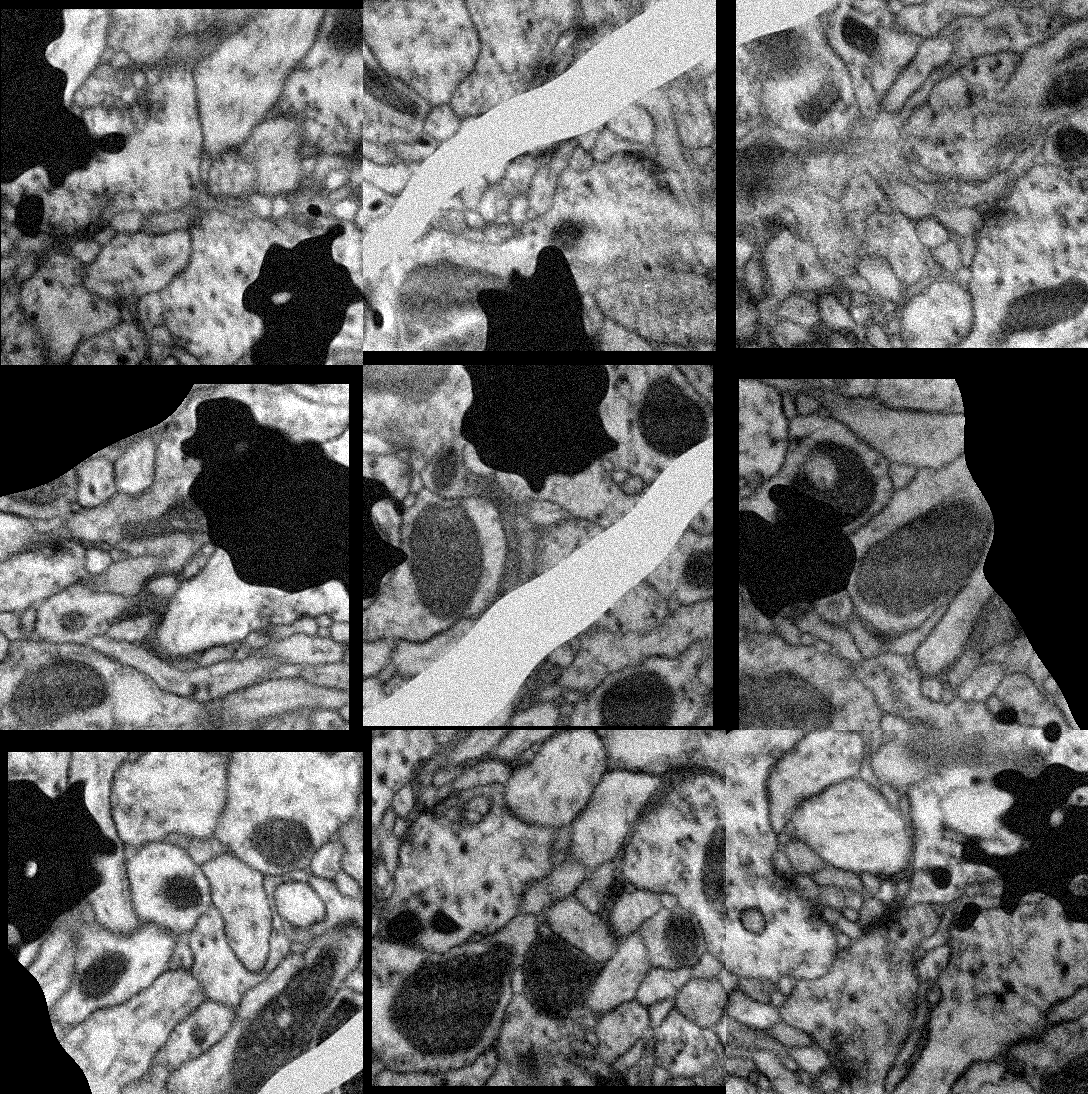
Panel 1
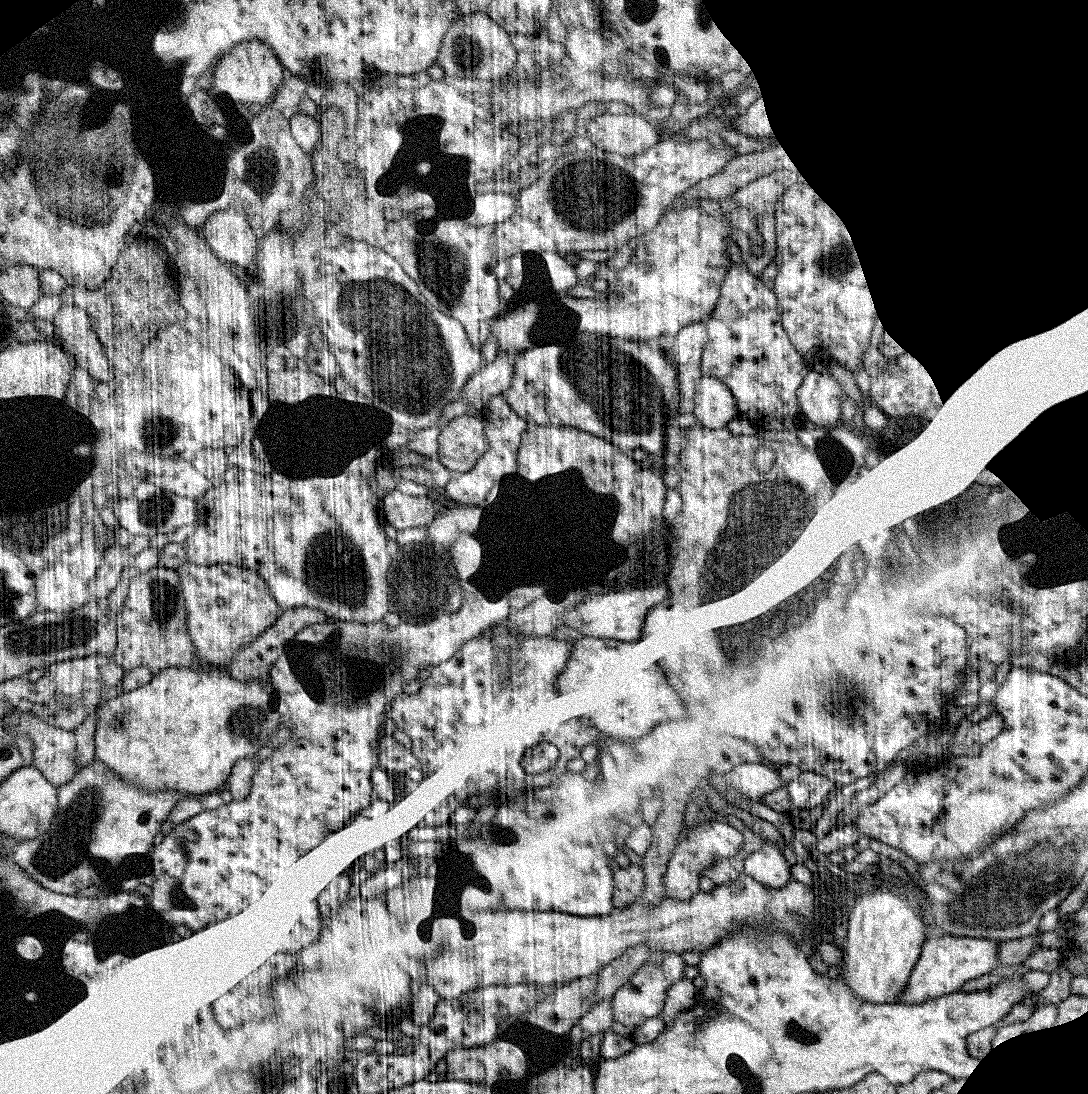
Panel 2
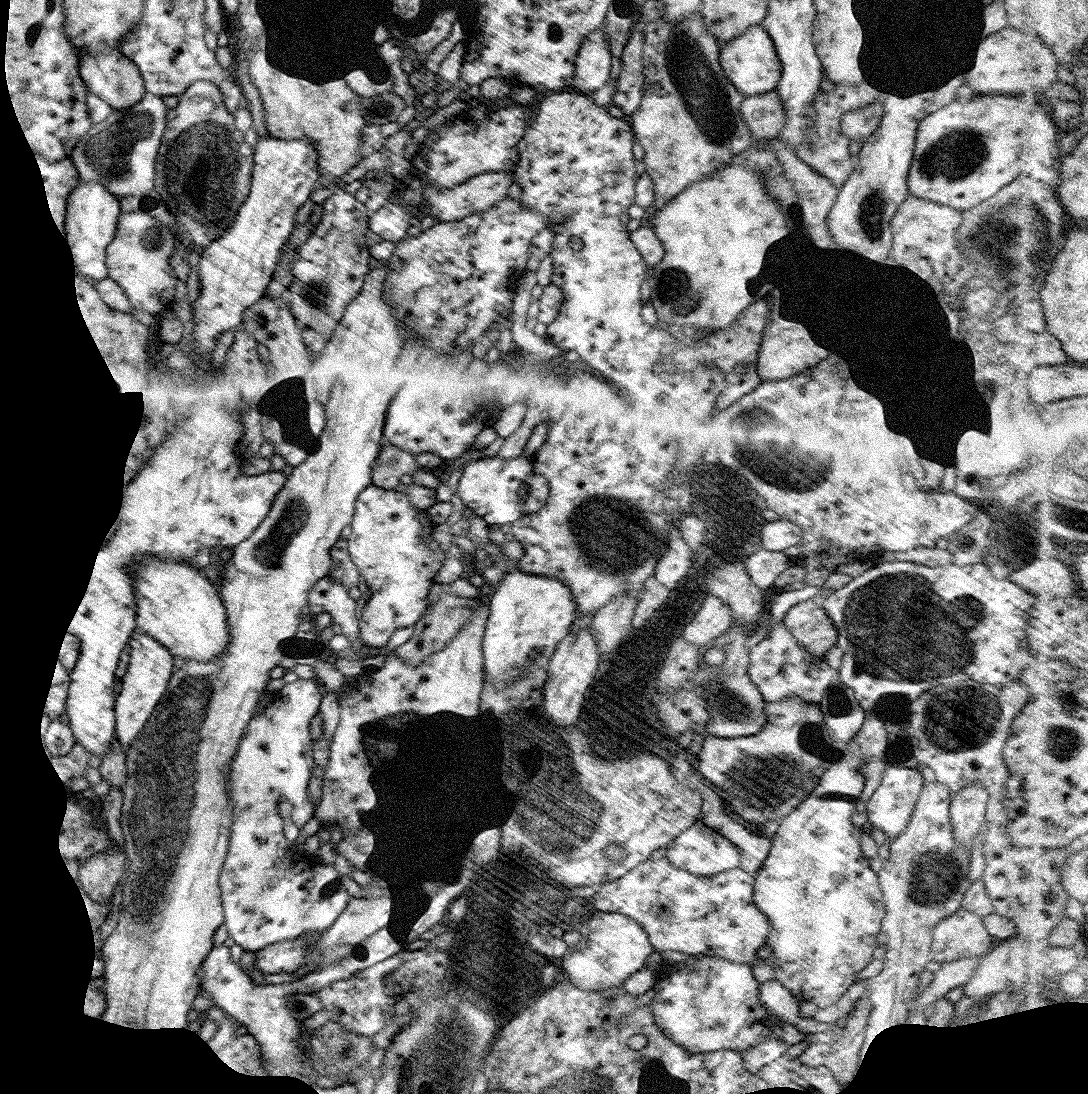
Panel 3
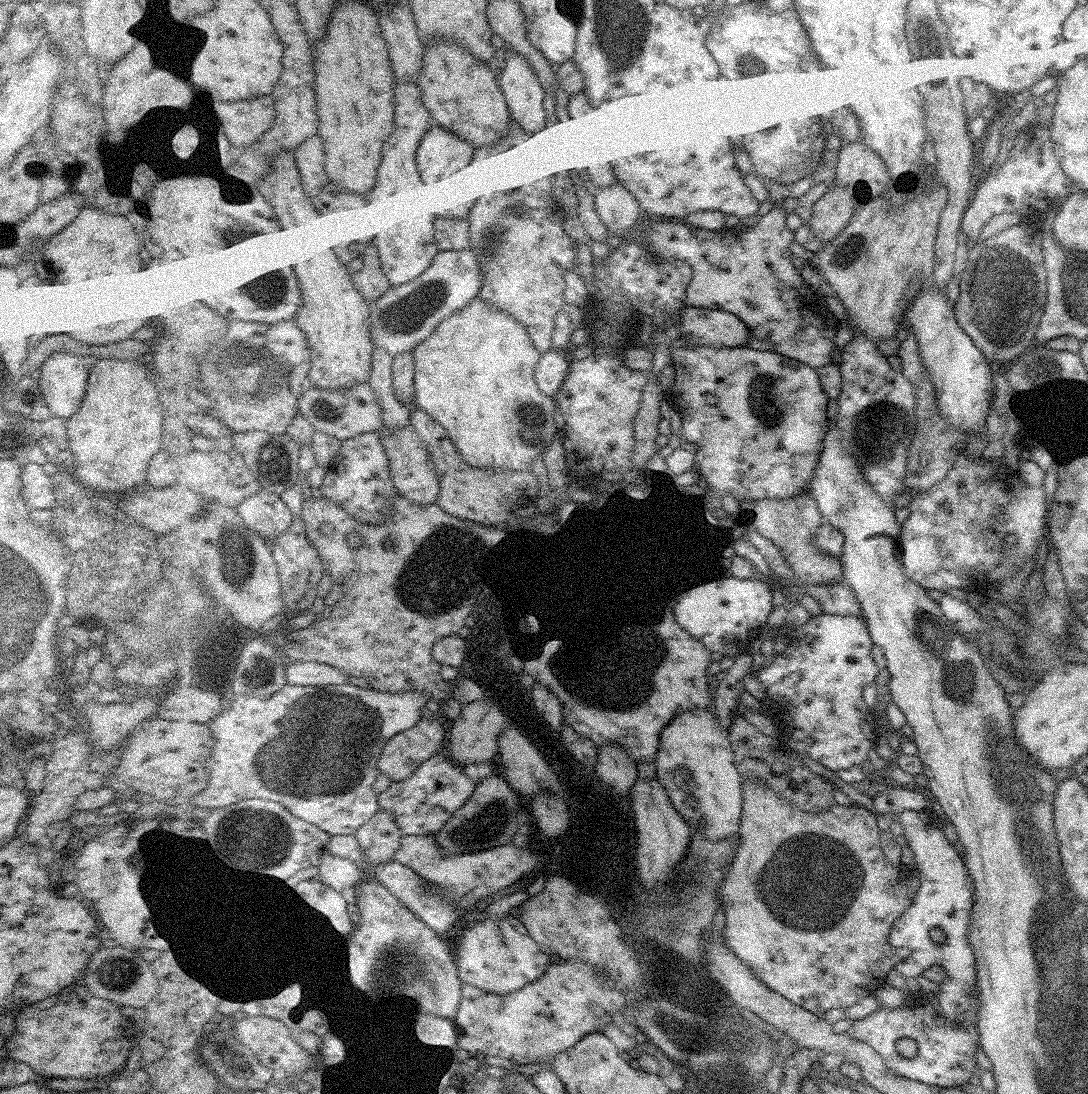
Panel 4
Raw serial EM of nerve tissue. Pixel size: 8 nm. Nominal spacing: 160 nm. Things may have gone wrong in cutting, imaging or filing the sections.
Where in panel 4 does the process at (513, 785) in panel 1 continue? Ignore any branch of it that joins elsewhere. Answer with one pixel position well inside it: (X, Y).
(694, 763)

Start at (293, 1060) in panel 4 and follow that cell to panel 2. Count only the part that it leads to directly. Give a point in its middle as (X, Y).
(627, 134)

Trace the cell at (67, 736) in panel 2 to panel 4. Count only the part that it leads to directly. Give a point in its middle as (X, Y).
(450, 234)

